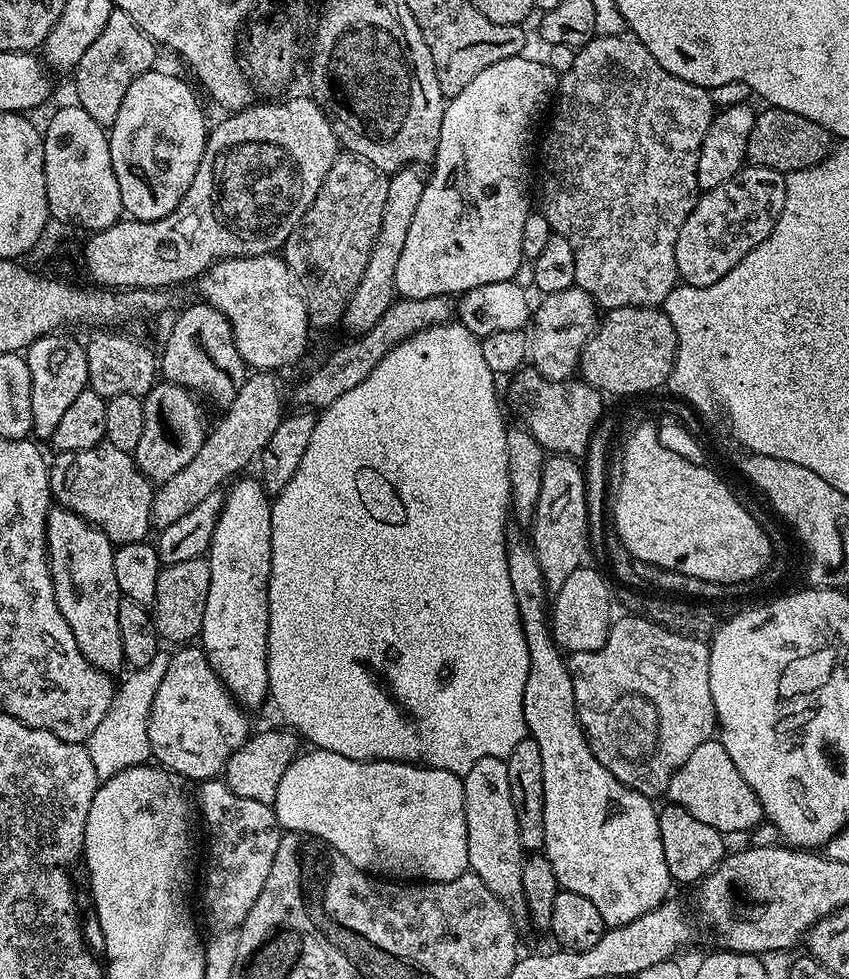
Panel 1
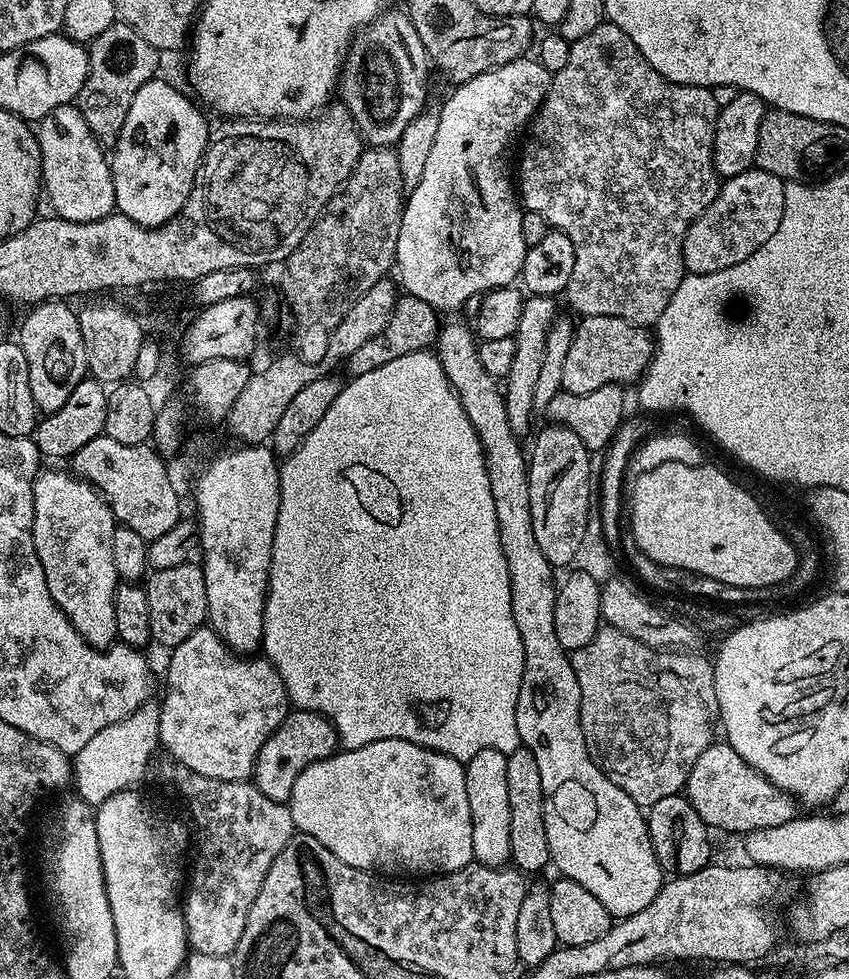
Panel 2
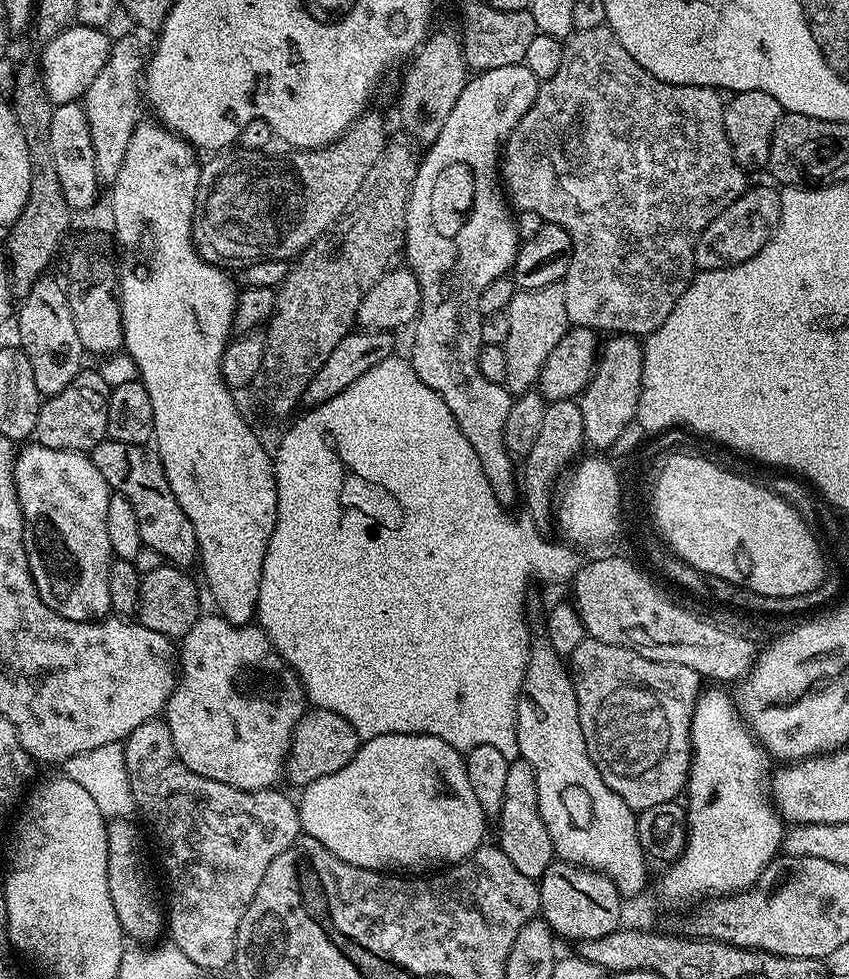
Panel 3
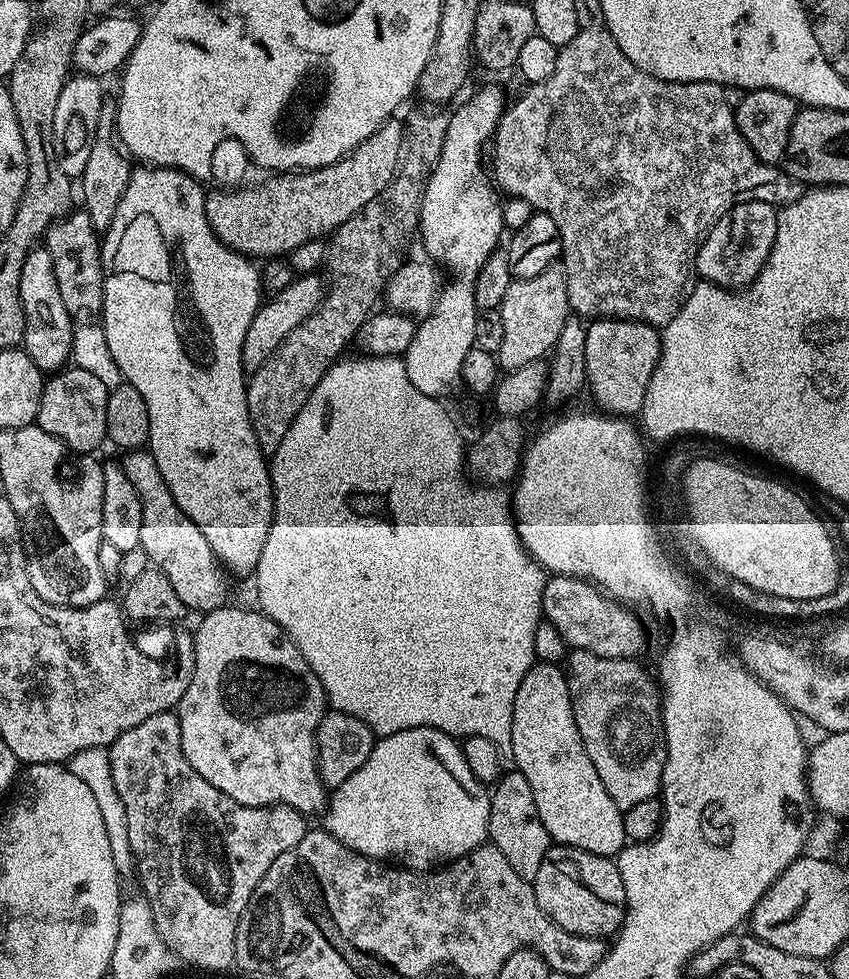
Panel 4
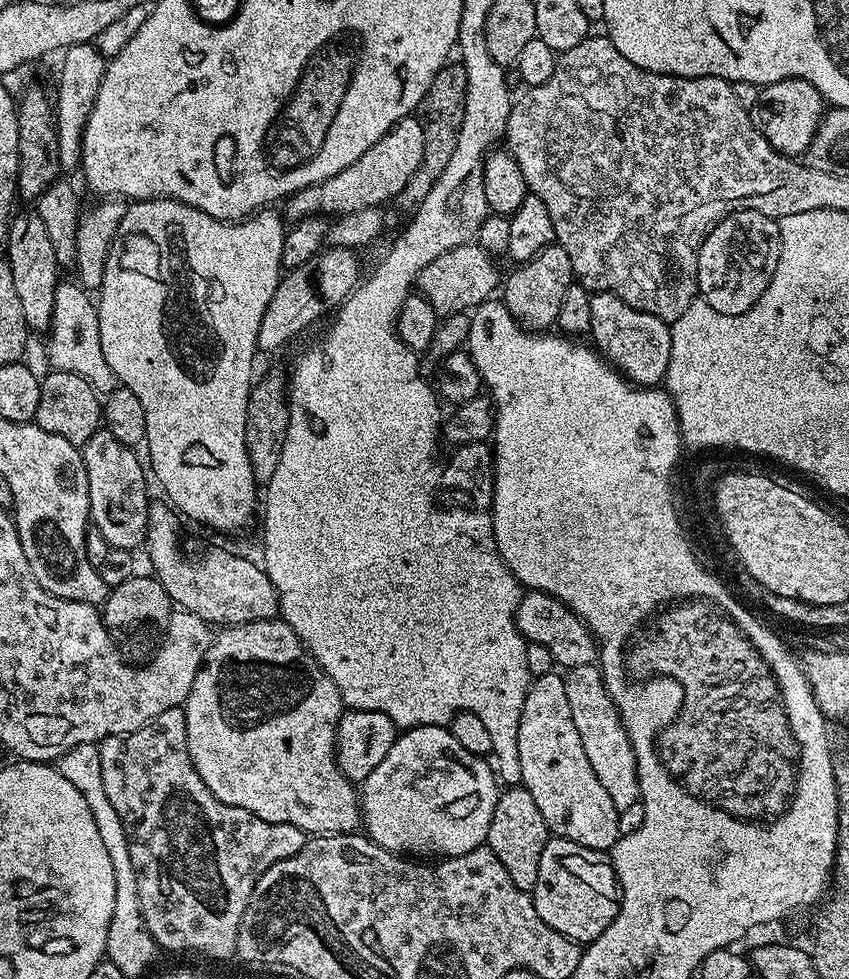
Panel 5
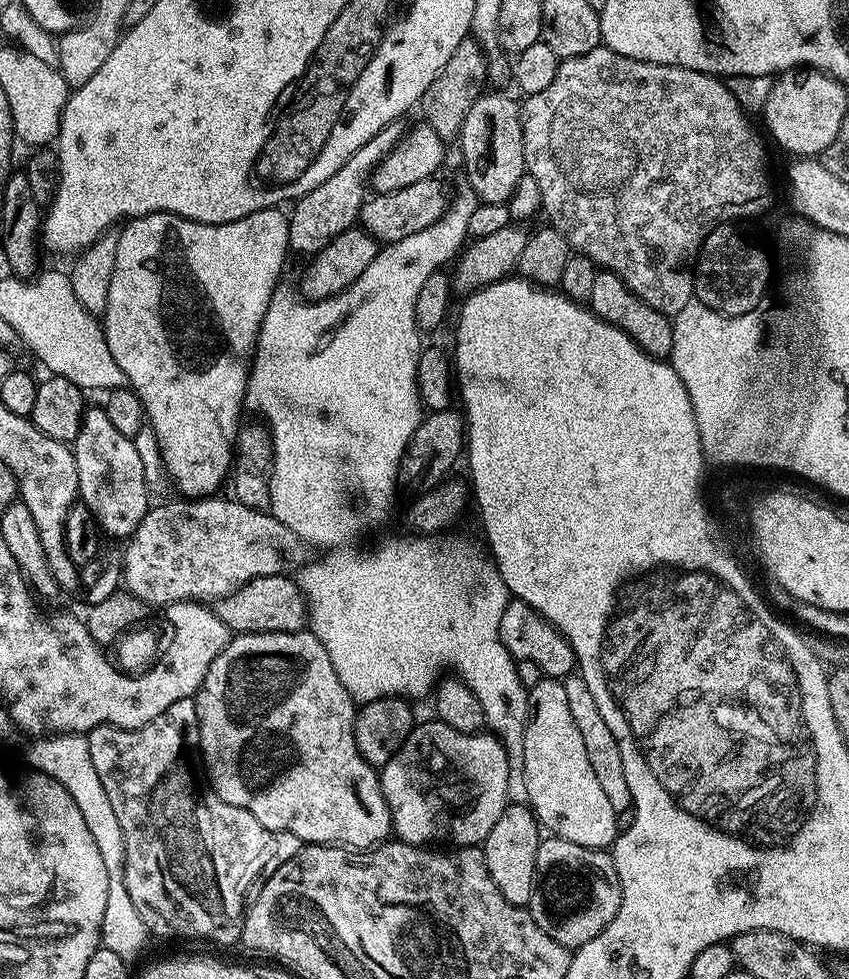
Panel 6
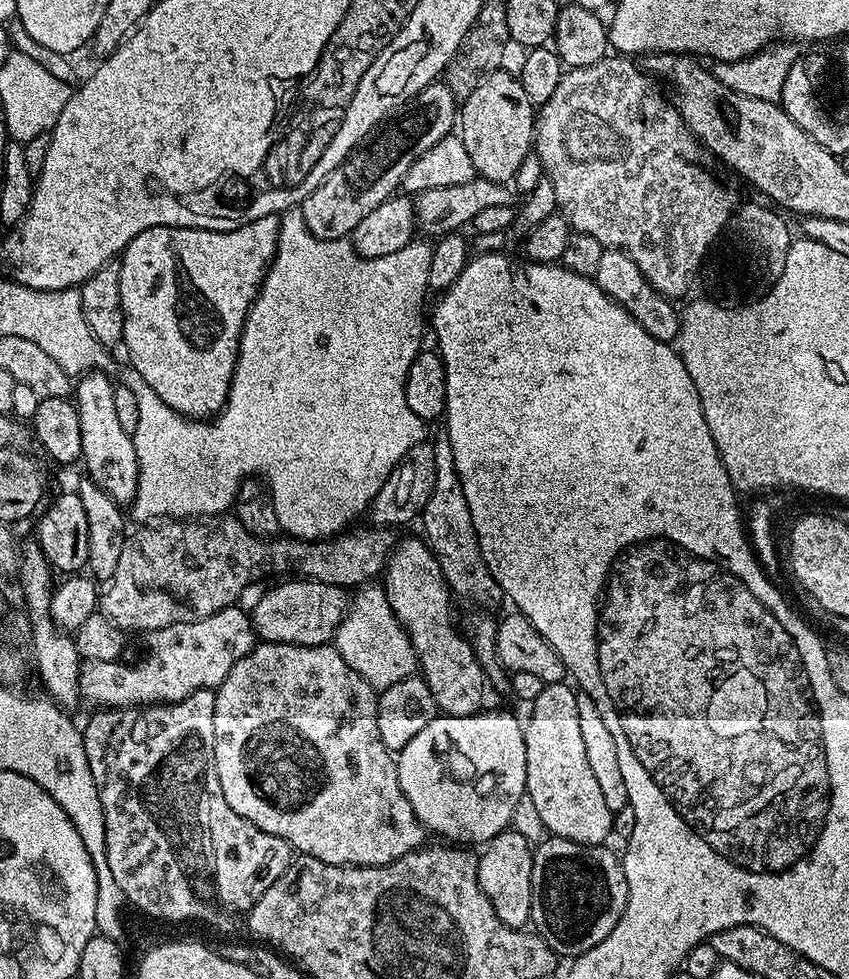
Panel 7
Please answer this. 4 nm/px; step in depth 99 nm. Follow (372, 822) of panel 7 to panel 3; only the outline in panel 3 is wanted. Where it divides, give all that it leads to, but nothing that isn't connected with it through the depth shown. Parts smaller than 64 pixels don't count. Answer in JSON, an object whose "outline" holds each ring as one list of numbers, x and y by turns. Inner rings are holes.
{"outline":[[219,614,211,615,201,615,179,641,180,648,178,644,178,679,166,709,174,750,186,767,211,780,247,792,271,788,281,783,292,735,306,711,304,687,255,623,231,624]]}

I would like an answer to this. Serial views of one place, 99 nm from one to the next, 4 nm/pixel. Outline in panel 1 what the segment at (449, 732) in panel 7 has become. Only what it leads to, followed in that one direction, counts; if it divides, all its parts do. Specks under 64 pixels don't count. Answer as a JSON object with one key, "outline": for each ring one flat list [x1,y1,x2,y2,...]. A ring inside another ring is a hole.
{"outline":[[321,748,307,751,301,751,297,755,292,765,286,770,286,774,282,774,282,782,278,782,278,794,274,807,278,822,284,832,305,832,308,836,317,836,334,850,338,850,338,854,354,862,354,866,380,878,395,878,400,882,446,882,469,871,464,782,457,773,441,768,425,768,422,764,407,764,404,760,355,760,342,758,342,754,334,754,330,750]]}

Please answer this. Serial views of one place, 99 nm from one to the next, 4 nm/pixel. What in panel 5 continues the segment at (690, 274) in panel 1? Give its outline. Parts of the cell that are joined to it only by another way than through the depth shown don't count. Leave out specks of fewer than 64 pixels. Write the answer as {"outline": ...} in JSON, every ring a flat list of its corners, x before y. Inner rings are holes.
{"outline":[[739,208,717,220,700,243,696,291,718,314,737,316,746,314,770,286,770,278,778,266,780,253,780,225,773,217,758,210]]}

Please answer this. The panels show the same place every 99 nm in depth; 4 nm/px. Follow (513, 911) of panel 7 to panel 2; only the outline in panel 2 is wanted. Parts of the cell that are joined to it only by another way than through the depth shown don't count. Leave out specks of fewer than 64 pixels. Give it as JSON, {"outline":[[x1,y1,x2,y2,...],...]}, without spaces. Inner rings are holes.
{"outline":[[518,747,507,753,506,787,510,794,510,854,511,863,525,874,540,872,550,864,550,842,546,842,542,774,529,748]]}

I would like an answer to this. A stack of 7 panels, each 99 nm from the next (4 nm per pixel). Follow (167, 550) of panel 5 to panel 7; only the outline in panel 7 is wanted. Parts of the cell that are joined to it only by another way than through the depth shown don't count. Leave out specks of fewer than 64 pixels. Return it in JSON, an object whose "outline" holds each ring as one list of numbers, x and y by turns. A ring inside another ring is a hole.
{"outline":[[284,578,281,584,261,591,256,604,251,605,252,628,261,641,269,644,293,644,294,646,318,646,333,639,338,626,348,611,350,596,341,585,327,584,307,578]]}

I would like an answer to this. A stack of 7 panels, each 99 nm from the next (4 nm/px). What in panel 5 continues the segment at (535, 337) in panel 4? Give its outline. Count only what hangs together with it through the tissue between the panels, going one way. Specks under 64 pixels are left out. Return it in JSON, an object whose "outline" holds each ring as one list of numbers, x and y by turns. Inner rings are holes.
{"outline":[[555,242,547,244,542,250,538,250,538,254,534,254,532,260,513,269,509,276,507,273,502,284,502,302,508,307,509,314,525,330,551,329,558,318,562,298,566,298,566,290,574,282,566,250,562,250,562,246]]}

